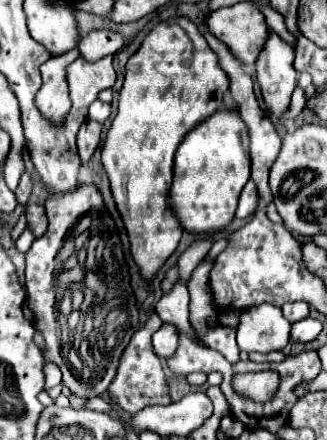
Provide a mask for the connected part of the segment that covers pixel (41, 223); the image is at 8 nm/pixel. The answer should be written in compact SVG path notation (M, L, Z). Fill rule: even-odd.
M27 205L25 209L25 217L27 217L27 225L33 233L35 239L39 239L45 231L47 231L47 215L45 214L44 205Z

